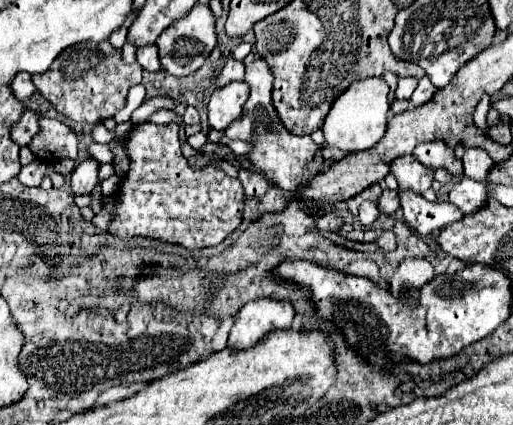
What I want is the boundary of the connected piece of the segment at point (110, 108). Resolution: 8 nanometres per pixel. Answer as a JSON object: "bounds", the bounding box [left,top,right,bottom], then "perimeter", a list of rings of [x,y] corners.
{"bounds":[33,42,143,124],"perimeter":[[[81,42],[63,50],[49,70],[35,74],[33,84],[65,118],[97,124],[105,118],[113,118],[113,114],[125,106],[129,88],[141,82],[141,70],[143,68],[137,62],[125,64],[121,60],[121,50],[113,48],[109,42]]]}

